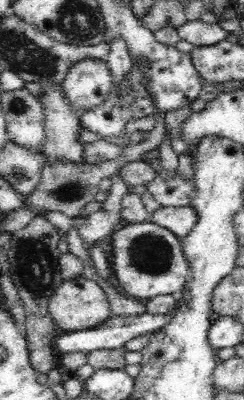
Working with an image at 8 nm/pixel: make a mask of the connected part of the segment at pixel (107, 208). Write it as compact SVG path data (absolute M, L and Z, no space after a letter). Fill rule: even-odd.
M120 170L110 176L111 188L107 198L102 202L101 208L85 219L75 218L74 225L77 226L83 247L90 248L94 242L104 240L114 232L114 228L122 222L120 214L121 202L124 195L128 193L128 185L122 179Z

